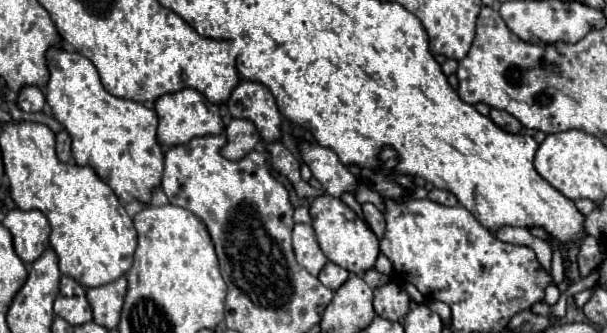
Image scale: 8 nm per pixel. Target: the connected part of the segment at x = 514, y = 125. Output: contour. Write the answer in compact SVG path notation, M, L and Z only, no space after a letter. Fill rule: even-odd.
M490 109L490 119L492 119L498 127L502 127L504 131L508 131L508 133L520 133L520 131L522 131L522 123L520 123L516 117L512 117L510 113L506 113L506 111Z

